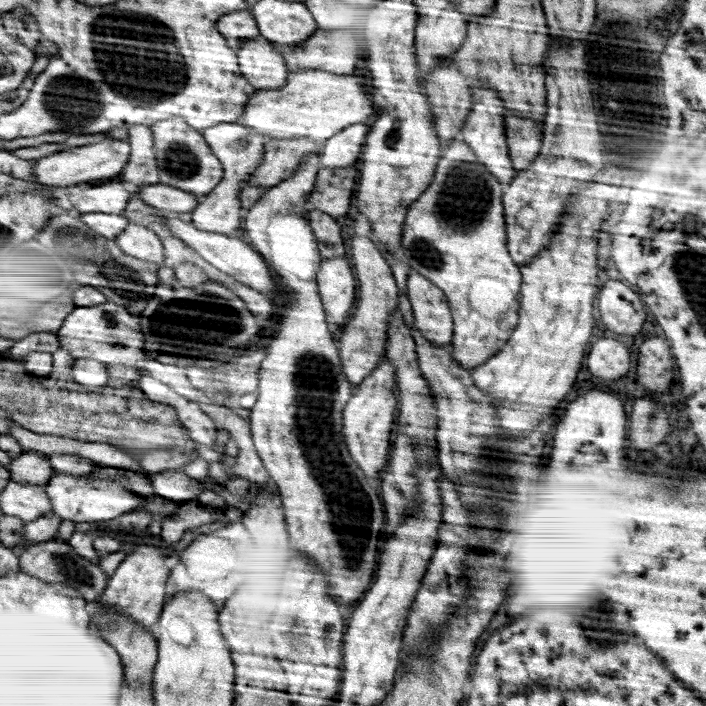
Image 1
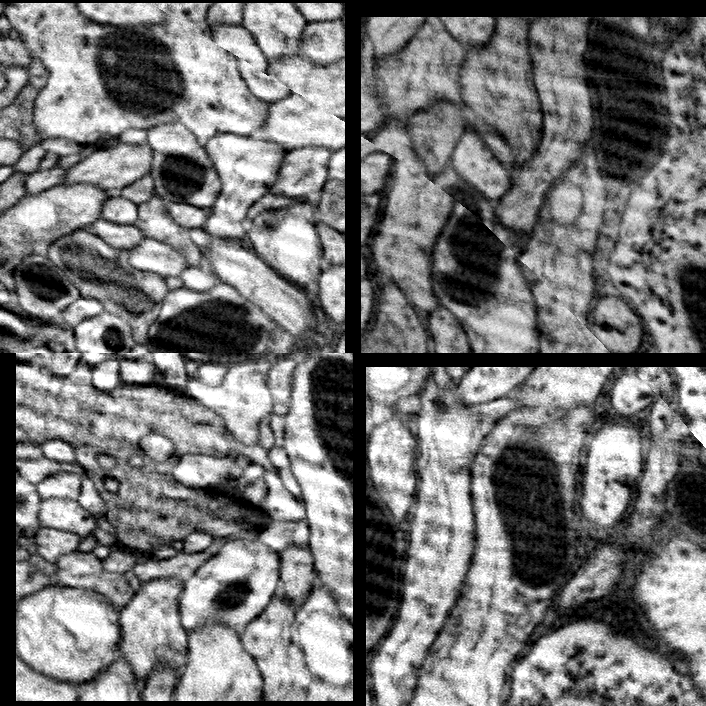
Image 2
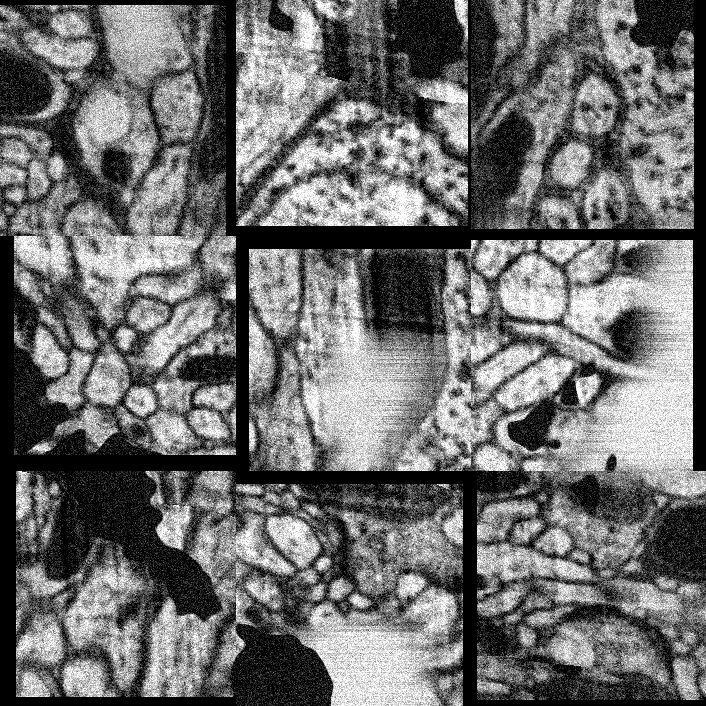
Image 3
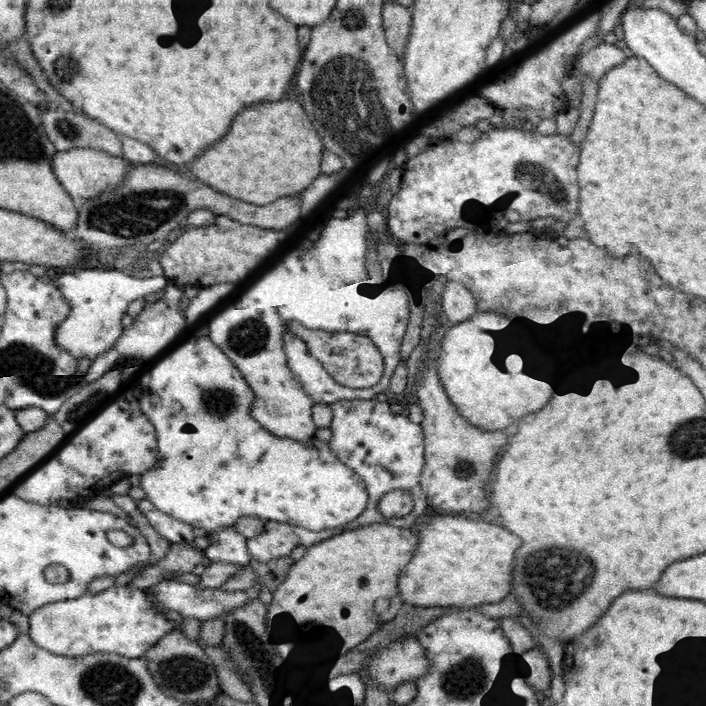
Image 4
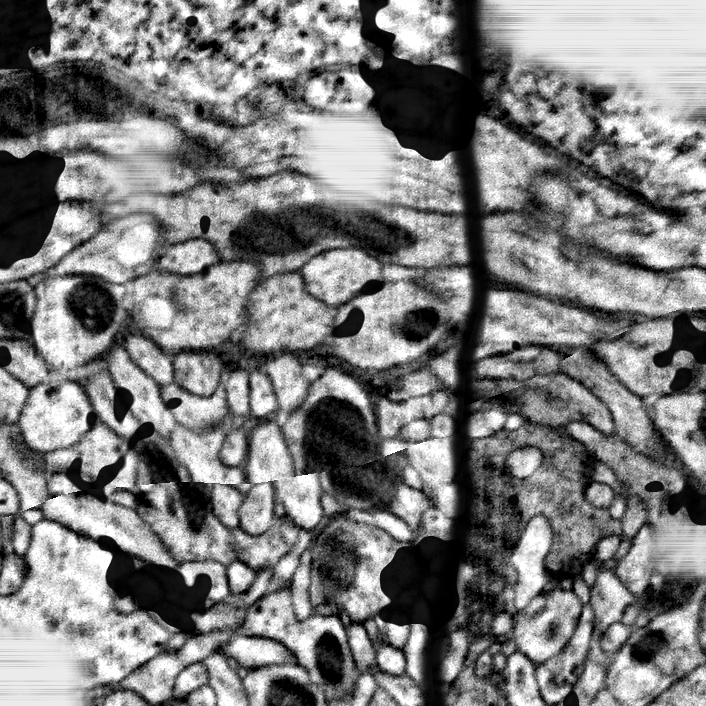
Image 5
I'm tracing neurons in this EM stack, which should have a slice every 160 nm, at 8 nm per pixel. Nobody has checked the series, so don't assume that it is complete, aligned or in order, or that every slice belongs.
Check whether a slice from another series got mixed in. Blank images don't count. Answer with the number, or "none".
4

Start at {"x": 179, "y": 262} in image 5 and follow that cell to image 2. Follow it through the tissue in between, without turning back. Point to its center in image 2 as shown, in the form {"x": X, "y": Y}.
{"x": 472, "y": 159}

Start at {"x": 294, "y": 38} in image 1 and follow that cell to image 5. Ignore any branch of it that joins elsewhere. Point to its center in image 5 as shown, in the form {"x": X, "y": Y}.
{"x": 56, "y": 413}

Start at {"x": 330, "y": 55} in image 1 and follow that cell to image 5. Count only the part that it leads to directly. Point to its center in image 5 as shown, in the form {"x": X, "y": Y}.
{"x": 16, "y": 355}

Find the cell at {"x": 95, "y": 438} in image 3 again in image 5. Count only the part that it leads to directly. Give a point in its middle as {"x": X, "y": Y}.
{"x": 300, "y": 599}

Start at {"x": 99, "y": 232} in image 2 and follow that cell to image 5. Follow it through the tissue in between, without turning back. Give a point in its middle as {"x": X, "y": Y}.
{"x": 266, "y": 549}

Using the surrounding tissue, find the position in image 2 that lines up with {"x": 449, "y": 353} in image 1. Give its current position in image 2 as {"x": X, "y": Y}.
{"x": 474, "y": 377}

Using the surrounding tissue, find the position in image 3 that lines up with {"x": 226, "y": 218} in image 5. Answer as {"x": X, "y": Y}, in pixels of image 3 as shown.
{"x": 481, "y": 1}

